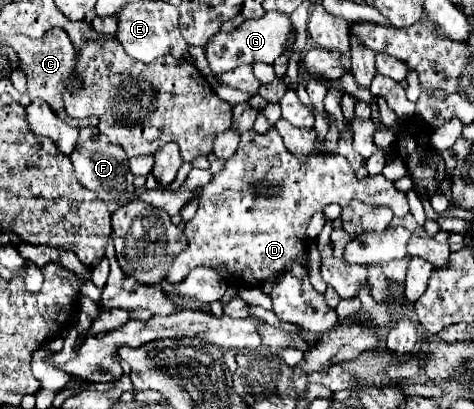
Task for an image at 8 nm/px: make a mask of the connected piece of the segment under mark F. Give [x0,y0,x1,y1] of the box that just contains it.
[69,126,133,212]

